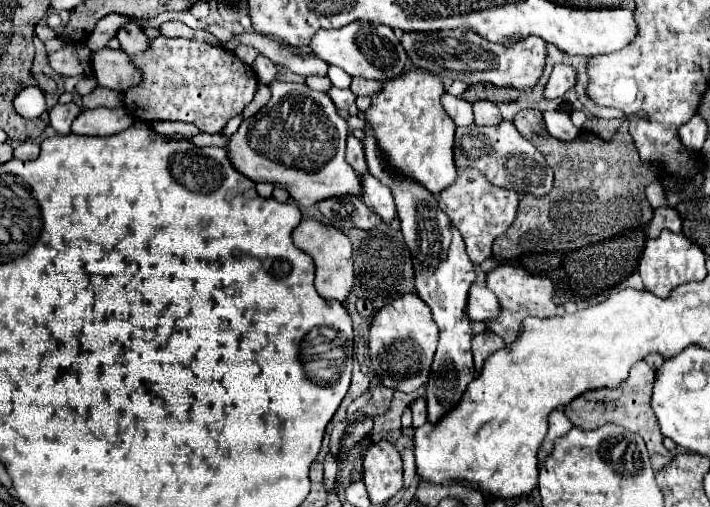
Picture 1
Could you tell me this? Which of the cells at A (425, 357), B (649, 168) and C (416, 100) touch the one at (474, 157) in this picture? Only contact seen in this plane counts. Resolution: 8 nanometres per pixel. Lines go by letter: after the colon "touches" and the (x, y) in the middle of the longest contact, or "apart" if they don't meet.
A: apart
B: touches (541, 155)
C: touches (453, 149)

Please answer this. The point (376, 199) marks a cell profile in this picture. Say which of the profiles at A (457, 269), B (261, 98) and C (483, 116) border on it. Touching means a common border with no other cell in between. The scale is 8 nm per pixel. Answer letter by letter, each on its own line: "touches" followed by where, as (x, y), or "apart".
A: touches (389, 189)
B: apart
C: apart

